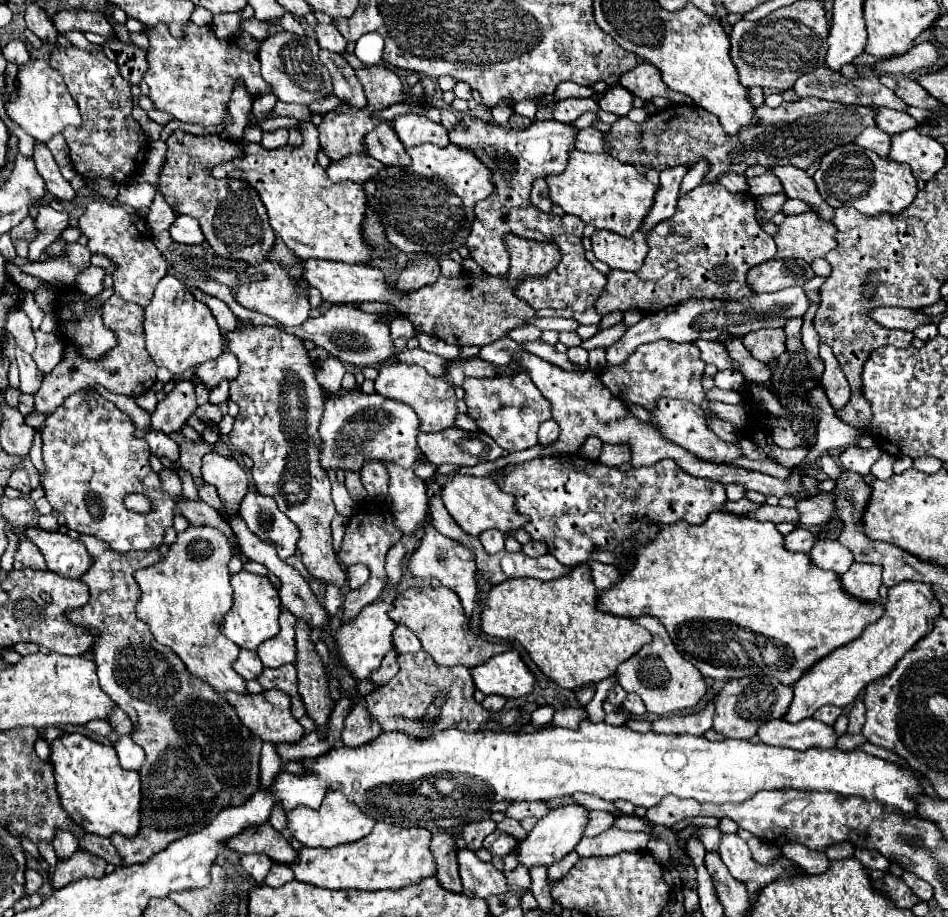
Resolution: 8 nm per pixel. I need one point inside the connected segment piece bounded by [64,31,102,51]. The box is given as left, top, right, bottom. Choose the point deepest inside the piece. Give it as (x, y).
(76, 38)

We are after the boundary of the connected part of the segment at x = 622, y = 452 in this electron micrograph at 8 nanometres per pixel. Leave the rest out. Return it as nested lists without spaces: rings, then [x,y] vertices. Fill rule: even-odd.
[[[604,443],[602,453],[598,457],[598,461],[608,467],[618,467],[622,463],[628,463],[630,459],[632,459],[632,453],[628,443]]]

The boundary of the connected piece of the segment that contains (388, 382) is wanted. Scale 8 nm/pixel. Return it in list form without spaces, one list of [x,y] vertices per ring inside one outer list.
[[[406,363],[384,365],[384,367],[380,367],[380,375],[374,381],[374,385],[376,385],[376,393],[380,393],[382,397],[398,399],[398,401],[410,405],[416,411],[416,415],[420,417],[422,431],[442,431],[442,429],[454,427],[454,419],[458,415],[454,389],[448,387],[448,383],[444,379],[428,375],[422,367],[406,365]]]

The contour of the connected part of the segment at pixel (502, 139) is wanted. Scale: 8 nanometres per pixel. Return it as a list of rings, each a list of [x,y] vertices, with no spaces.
[[[464,117],[454,129],[448,131],[450,143],[460,149],[472,151],[490,169],[494,183],[494,191],[474,207],[476,219],[468,237],[470,257],[488,275],[504,277],[510,271],[510,253],[502,245],[502,239],[508,233],[524,239],[556,243],[560,247],[562,259],[548,275],[530,279],[526,277],[524,283],[518,283],[514,287],[516,297],[526,301],[536,311],[544,307],[586,311],[596,303],[596,299],[600,297],[600,289],[604,289],[606,283],[606,277],[584,257],[584,247],[580,241],[584,223],[580,223],[580,219],[576,219],[574,215],[558,217],[554,213],[542,213],[530,201],[530,189],[534,179],[558,175],[564,171],[568,163],[568,153],[572,151],[572,135],[576,135],[576,129],[554,119],[534,121],[530,127],[516,131],[508,125],[492,125],[476,117]]]

